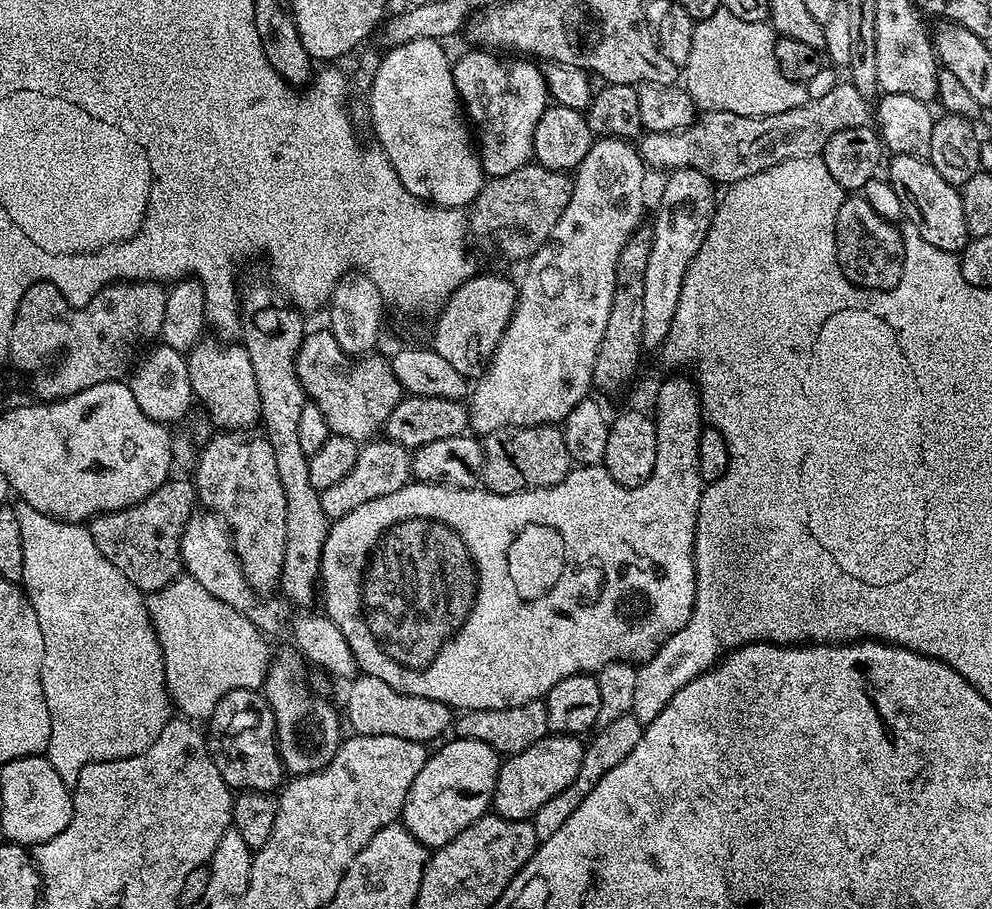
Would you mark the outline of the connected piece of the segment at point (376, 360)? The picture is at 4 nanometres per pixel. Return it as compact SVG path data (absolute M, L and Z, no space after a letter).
M309 331L300 343L296 355L296 376L304 387L305 397L322 410L329 433L357 442L367 441L383 429L394 406L398 406L402 399L400 383L394 378L391 363L385 357L383 360L377 354L363 358L348 356L342 346L338 346L331 331L323 331Z

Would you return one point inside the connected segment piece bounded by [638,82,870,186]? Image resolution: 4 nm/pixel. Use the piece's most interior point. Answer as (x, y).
(726, 147)

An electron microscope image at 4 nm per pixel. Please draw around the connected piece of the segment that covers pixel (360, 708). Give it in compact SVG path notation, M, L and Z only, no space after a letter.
M357 675L348 688L348 697L342 704L342 712L352 723L351 731L361 736L393 736L406 738L422 745L427 745L428 740L439 741L444 731L451 729L454 724L454 712L448 705L431 700L408 696L405 692L394 690L382 682L382 678Z

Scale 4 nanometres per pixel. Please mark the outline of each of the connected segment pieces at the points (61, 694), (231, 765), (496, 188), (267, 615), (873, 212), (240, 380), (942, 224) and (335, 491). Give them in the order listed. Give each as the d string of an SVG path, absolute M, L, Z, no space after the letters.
M23 502L17 503L15 510L22 536L22 570L24 571L22 587L29 602L34 606L34 614L38 614L38 626L42 626L42 642L44 643L42 694L46 698L46 706L49 707L50 712L50 740L46 758L52 763L54 770L58 770L58 778L62 778L62 782L66 782L68 788L75 789L78 774L86 765L103 760L121 760L142 754L170 723L170 715L168 716L170 701L164 682L164 655L148 613L145 593L138 591L134 582L130 582L130 578L126 578L126 574L122 574L122 570L118 570L113 564L106 562L106 558L100 553L98 546L94 546L91 531L83 523L55 520L53 516L42 514L38 510L34 510L34 506Z
M257 689L230 690L206 721L206 739L214 766L229 788L275 793L285 783L284 763L276 749L276 719Z
M529 162L511 174L493 176L470 205L471 231L489 236L502 255L527 262L550 238L550 230L558 226L562 210L570 206L572 182L569 173L555 172L535 162Z
M204 510L188 519L180 539L180 558L183 571L191 579L197 580L210 594L214 594L214 598L218 598L229 608L246 614L248 619L265 634L279 630L279 606L268 604L272 602L258 602L240 569L240 560L232 548L232 534L228 531L228 525L215 512Z
M863 194L845 195L836 219L836 257L840 269L856 287L888 292L898 286L904 269L906 239L896 227Z
M201 339L186 354L193 397L204 403L209 418L221 429L238 433L255 429L260 424L260 399L250 354L239 343L208 339Z
M893 155L891 159L891 183L906 197L911 211L912 208L916 211L916 224L920 227L919 239L930 242L930 246L938 250L946 250L953 254L963 252L970 237L966 230L966 218L962 214L962 198L957 185L942 178L942 174L938 174L936 167L927 159L898 155Z
M376 438L365 443L358 454L358 462L342 482L334 482L325 492L320 493L322 510L329 521L340 520L350 510L358 510L358 506L366 506L366 502L374 502L374 498L386 498L386 494L394 494L409 483L412 473L412 457L409 449L393 444L387 438Z

